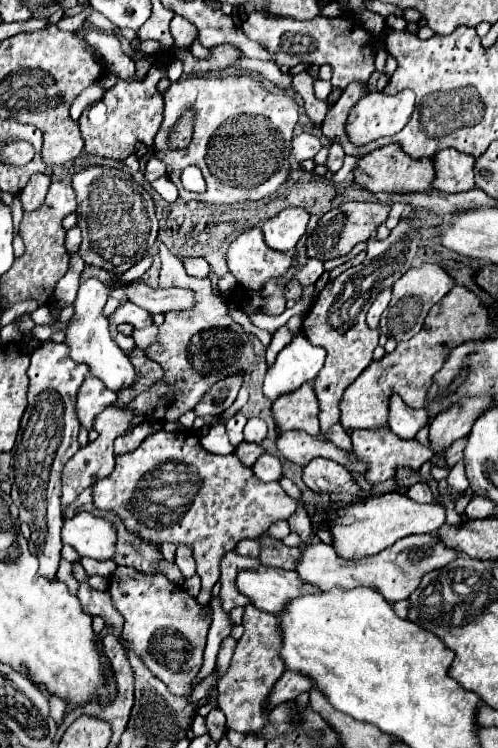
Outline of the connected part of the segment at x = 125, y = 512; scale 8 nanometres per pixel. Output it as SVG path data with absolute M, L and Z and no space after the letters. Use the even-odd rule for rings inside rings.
M157 430L149 434L133 452L115 456L115 470L107 478L93 484L93 504L99 510L117 514L123 520L125 528L129 532L135 532L145 544L151 542L155 546L161 546L169 542L175 546L185 544L193 548L197 574L201 578L201 594L197 596L197 602L203 606L211 600L211 588L219 580L219 562L223 554L235 550L243 538L259 538L273 522L287 520L297 508L297 502L289 498L277 482L261 482L251 468L239 462L235 454L207 454L199 446L199 438L187 434L185 430ZM191 486L199 486L193 502Z

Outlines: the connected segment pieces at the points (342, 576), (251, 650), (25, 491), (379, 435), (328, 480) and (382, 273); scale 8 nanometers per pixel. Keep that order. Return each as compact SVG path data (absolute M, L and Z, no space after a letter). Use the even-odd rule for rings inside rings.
M435 534L407 536L407 538L397 540L393 546L385 548L383 552L379 552L375 556L367 556L361 560L351 560L351 562L345 562L343 558L339 558L331 544L317 542L317 544L307 544L305 548L301 548L301 556L297 560L295 570L303 582L313 584L319 590L331 590L333 586L351 588L351 586L361 584L361 586L371 586L377 592L381 592L387 602L399 602L399 600L409 598L411 590L415 590L415 586L423 574L427 574L429 570L435 570L435 568L443 568L457 556L459 556L459 552L445 548L437 540Z
M251 604L243 606L243 610L245 610L243 614L245 634L235 646L229 670L217 682L217 706L226 717L227 729L237 732L259 732L265 726L265 718L267 718L267 712L263 710L267 694L285 672L283 660L279 658L281 634L279 634L277 618L273 614L257 610Z
M45 342L31 354L29 366L29 406L21 418L19 438L11 450L11 498L19 506L19 520L31 522L29 550L39 560L39 574L55 580L61 560L61 470L79 450L79 420L75 414L75 394L87 376L87 366L67 358L67 344Z
M379 428L379 430L353 430L351 434L353 440L353 452L357 458L363 458L365 462L369 462L369 470L367 470L367 482L369 484L381 484L389 478L395 476L395 470L401 466L409 466L413 470L419 470L421 464L425 464L427 460L433 458L433 452L427 446L421 446L417 440L403 440L399 436L395 436L389 428Z
M315 458L303 468L303 482L313 492L329 492L329 494L351 494L366 499L371 491L363 492L347 470L343 470L337 462Z
M401 220L391 234L385 240L377 240L371 236L367 240L367 258L349 270L345 270L335 282L327 284L311 304L311 308L305 312L301 334L311 342L319 344L327 352L325 366L317 374L313 388L315 396L319 400L319 422L321 422L321 434L333 424L339 422L339 398L343 396L345 388L355 382L355 378L373 362L373 350L379 342L379 330L371 330L365 322L365 314L371 306L371 302L377 298L379 290L389 288L399 280L407 268L411 268L411 262L419 250L421 236L411 226L411 220Z

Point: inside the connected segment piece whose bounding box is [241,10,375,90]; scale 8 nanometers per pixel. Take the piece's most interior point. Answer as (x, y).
(345, 45)

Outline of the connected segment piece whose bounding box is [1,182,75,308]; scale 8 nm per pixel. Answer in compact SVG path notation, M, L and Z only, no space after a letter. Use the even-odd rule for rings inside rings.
M53 182L45 196L45 202L37 210L23 214L19 234L27 250L21 258L15 260L13 268L1 278L1 294L7 298L5 308L29 298L35 298L39 304L45 304L47 300L51 300L55 284L69 268L69 252L65 248L65 228L61 226L61 220L73 210L75 210L73 188L65 186L63 182Z

